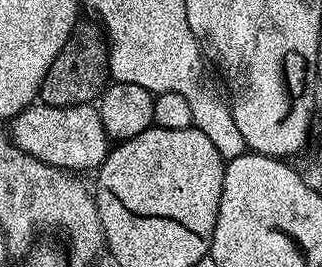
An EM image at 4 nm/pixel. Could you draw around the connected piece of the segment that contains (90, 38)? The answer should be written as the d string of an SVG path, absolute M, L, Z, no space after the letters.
M84 20L76 24L71 38L61 47L57 59L53 59L53 67L45 71L45 79L41 79L38 100L53 107L73 107L77 104L92 104L102 94L109 84L109 74L107 72L107 39L104 30L100 28L94 20Z

